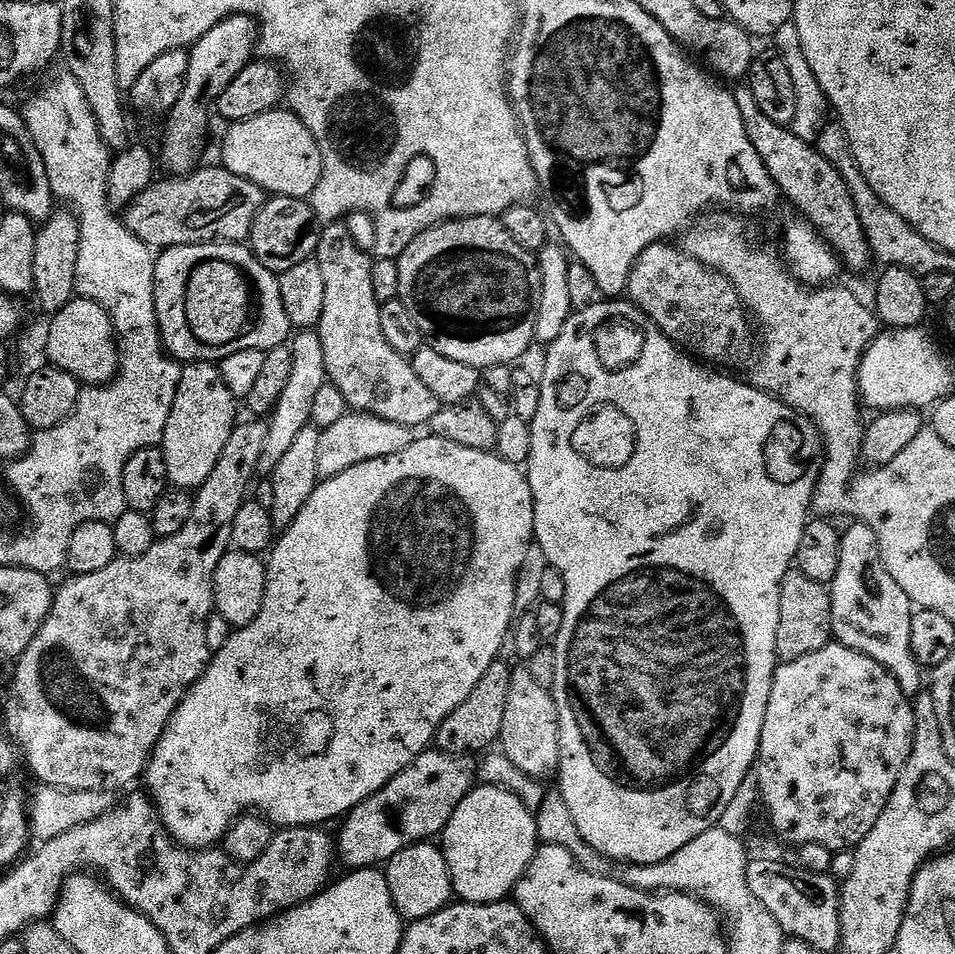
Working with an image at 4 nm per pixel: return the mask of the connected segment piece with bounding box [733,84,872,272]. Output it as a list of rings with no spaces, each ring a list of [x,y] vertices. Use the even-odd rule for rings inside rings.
[[[744,84],[737,88],[739,89],[733,91],[733,96],[747,137],[762,158],[767,172],[774,178],[783,199],[798,208],[797,213],[814,225],[847,269],[849,267],[856,272],[866,269],[872,263],[871,248],[865,231],[862,230],[849,187],[838,174],[837,168],[821,156],[817,147],[800,140],[789,127],[770,121],[759,109],[751,88]]]

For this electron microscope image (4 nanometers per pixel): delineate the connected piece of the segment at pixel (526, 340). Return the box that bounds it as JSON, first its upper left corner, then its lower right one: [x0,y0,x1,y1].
[398,216,540,369]

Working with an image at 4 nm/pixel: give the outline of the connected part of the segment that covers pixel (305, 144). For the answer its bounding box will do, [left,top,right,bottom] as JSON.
[222,110,322,200]

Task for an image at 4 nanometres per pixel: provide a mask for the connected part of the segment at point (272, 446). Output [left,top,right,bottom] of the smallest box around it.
[259,330,329,478]

